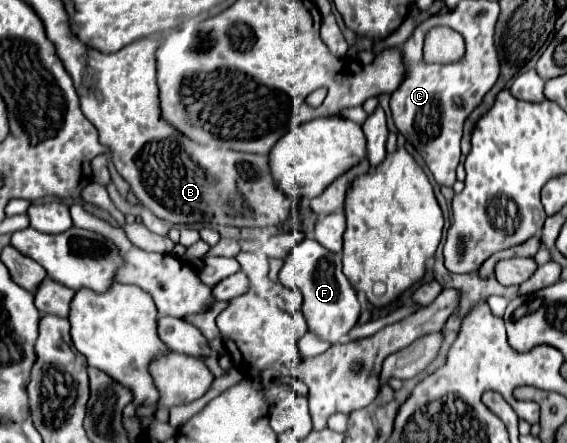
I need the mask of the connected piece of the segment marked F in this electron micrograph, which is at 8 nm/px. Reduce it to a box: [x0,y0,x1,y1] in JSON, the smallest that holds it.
[280,238,360,344]

